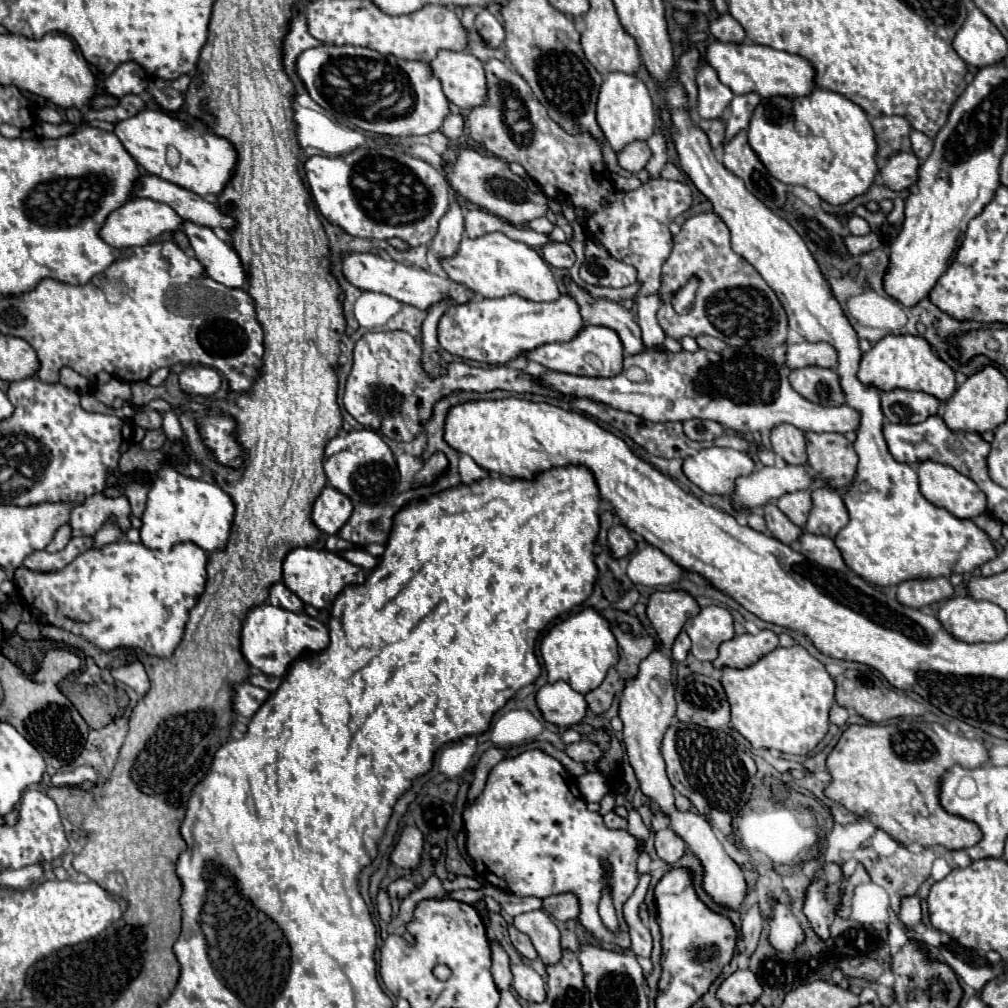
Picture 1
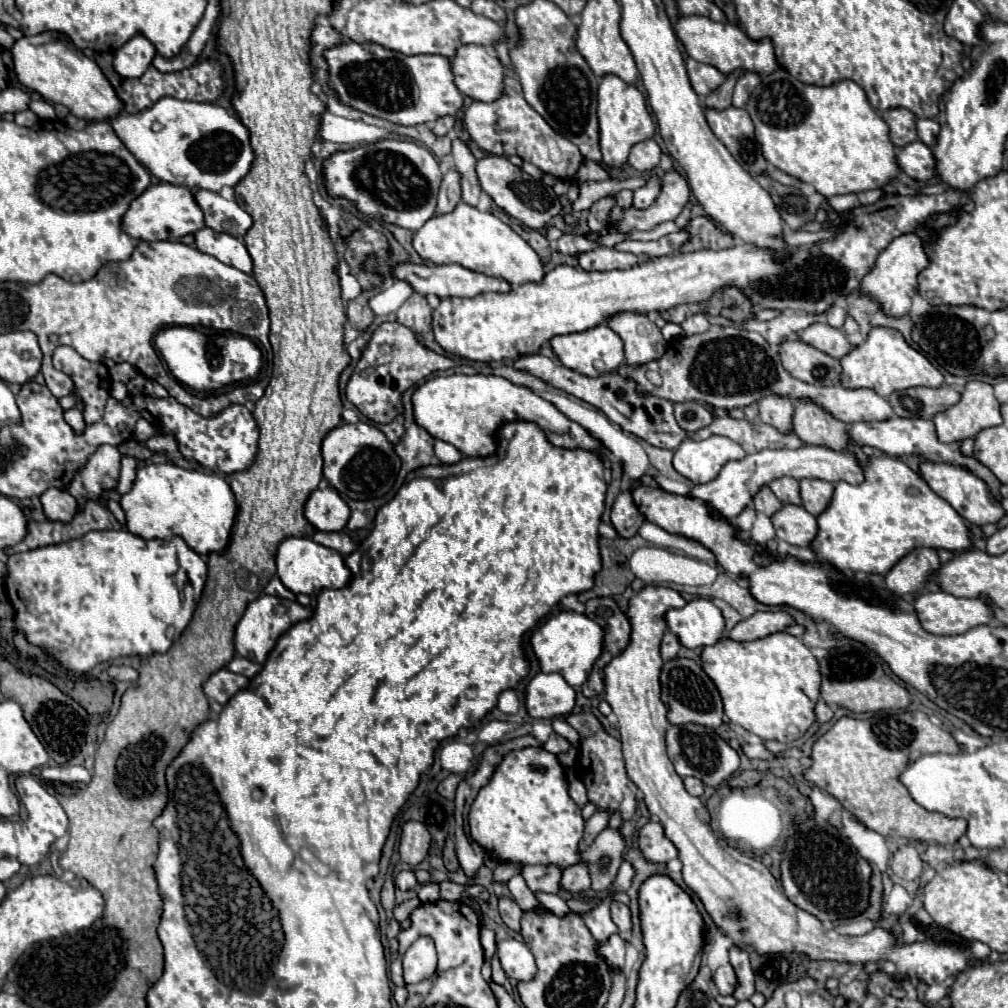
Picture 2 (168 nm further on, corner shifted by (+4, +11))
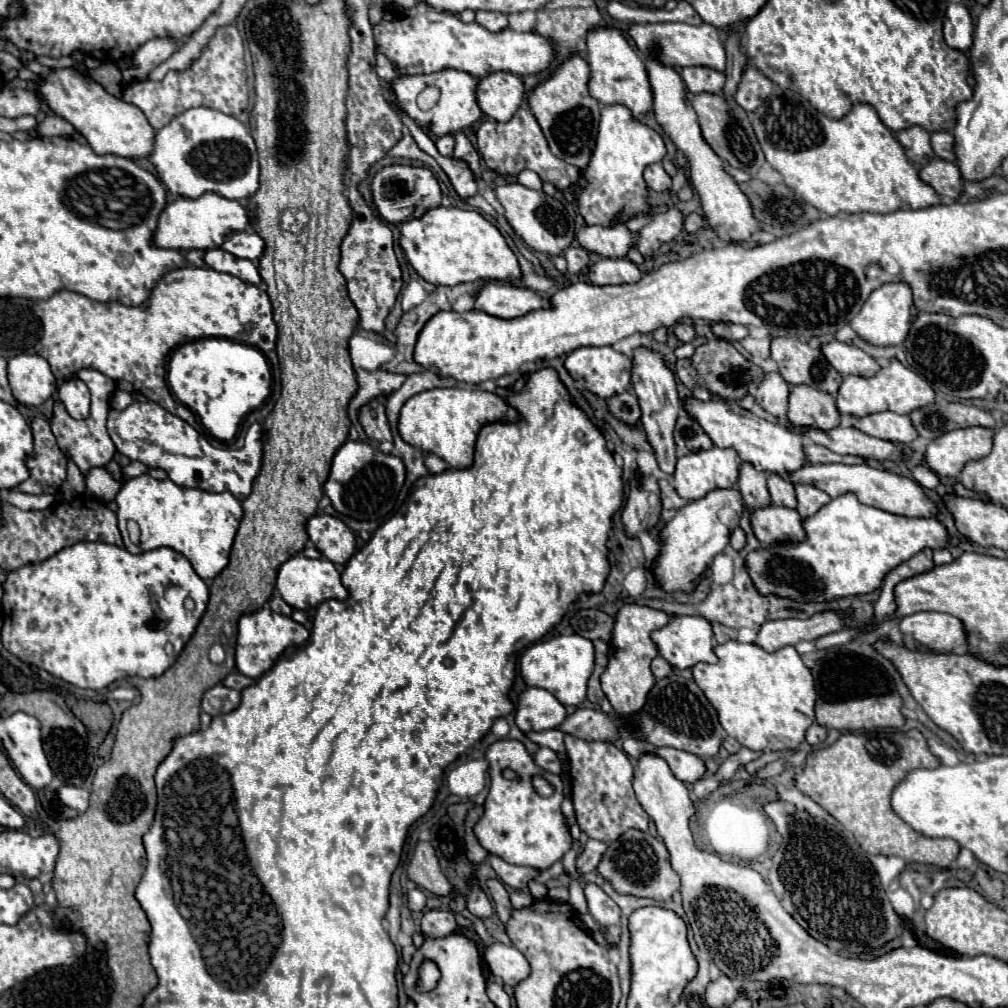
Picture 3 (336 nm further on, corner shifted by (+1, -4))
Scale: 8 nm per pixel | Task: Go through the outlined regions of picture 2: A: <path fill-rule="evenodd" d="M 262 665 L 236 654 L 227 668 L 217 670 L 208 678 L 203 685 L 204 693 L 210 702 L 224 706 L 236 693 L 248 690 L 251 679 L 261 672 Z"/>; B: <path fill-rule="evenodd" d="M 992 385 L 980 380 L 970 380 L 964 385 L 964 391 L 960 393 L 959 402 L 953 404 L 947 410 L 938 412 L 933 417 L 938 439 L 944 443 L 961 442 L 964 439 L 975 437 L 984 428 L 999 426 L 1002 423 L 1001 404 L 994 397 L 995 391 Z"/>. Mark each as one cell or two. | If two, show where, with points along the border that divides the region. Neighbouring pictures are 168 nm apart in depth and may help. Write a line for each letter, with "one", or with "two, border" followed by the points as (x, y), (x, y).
A: two, border (227, 669), (241, 673), (250, 679)
B: one

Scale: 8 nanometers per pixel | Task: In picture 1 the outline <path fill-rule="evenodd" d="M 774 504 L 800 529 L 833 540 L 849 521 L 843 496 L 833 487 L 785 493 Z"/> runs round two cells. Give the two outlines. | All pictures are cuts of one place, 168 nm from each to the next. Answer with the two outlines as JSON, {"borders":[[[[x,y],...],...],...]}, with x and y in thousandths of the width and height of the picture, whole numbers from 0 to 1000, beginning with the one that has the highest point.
{"borders":[[[[826,483],[808,485],[805,488],[806,506],[799,524],[804,529],[823,533],[829,530],[842,517],[841,506],[837,501],[836,492]]],[[[804,486],[788,487],[779,489],[773,495],[769,496],[770,503],[794,525],[799,525],[801,515],[806,506],[806,494]]]]}

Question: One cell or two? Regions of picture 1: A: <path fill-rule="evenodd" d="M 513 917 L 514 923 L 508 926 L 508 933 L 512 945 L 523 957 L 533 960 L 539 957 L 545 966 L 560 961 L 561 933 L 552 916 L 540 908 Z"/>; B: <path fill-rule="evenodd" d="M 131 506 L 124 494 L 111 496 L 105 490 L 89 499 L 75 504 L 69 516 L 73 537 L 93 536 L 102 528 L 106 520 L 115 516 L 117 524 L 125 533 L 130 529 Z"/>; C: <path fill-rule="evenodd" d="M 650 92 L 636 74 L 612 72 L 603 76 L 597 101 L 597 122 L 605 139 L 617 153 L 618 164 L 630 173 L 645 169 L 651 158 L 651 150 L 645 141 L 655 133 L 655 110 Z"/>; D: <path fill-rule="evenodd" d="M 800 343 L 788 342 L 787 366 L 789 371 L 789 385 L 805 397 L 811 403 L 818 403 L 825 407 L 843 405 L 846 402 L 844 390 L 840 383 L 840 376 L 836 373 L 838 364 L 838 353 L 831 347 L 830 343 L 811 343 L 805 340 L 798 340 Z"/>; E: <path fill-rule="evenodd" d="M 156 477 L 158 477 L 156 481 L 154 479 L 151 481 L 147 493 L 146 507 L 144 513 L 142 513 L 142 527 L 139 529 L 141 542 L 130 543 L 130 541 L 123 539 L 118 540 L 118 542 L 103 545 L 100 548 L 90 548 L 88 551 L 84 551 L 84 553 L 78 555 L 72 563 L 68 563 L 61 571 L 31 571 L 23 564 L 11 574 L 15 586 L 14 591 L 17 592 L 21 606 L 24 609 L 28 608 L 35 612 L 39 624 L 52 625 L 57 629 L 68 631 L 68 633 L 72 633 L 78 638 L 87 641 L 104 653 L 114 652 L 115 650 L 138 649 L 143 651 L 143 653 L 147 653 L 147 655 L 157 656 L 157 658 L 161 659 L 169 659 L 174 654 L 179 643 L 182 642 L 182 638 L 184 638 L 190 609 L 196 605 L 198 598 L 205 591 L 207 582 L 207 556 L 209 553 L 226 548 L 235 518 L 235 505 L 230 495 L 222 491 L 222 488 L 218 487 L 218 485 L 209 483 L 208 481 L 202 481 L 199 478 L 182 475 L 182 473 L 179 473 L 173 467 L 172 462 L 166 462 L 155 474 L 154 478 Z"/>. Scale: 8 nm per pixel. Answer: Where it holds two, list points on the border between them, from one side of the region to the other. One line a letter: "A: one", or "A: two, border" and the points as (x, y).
A: two, border (512, 924), (529, 938), (538, 956)
B: one
C: two, border (644, 142), (642, 140), (634, 140), (617, 154)
D: two, border (791, 369), (809, 364), (834, 369)
E: two, border (141, 542), (149, 548), (168, 551), (178, 542), (189, 541), (197, 544), (208, 554)

